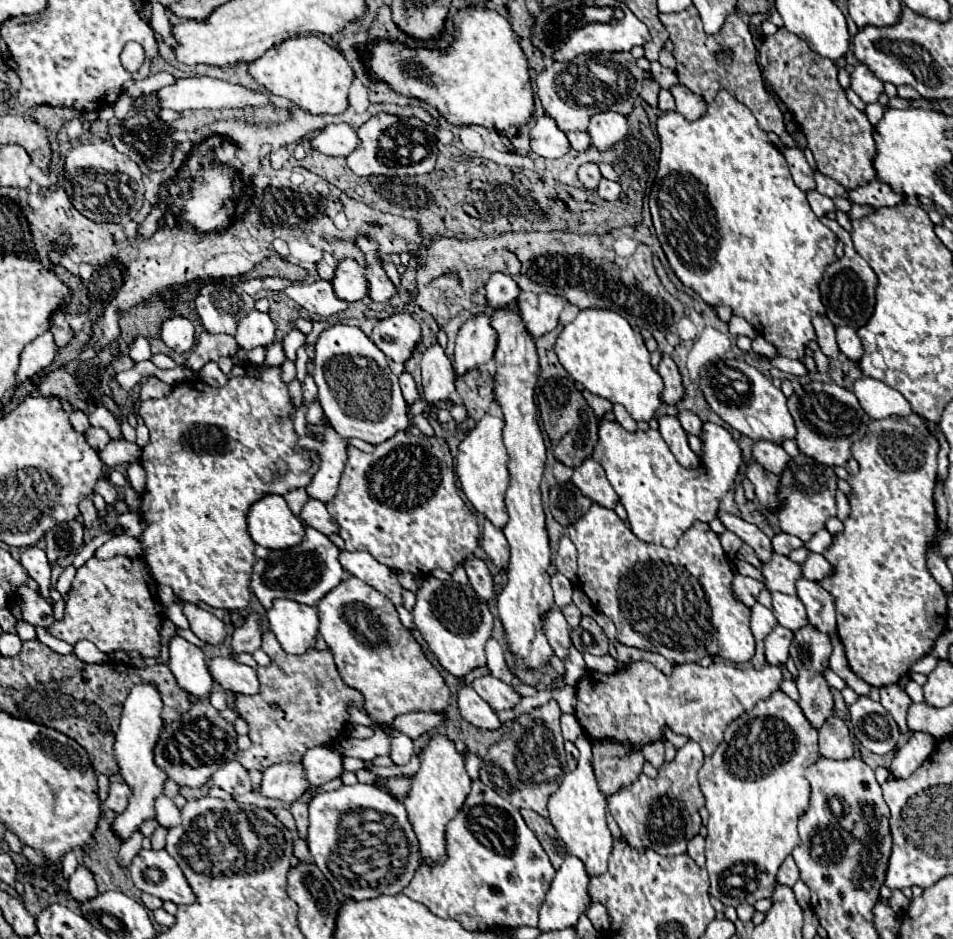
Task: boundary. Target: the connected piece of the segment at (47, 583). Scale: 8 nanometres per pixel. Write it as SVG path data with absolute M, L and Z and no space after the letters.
M37 546L25 548L21 552L21 564L29 572L29 576L39 584L39 588L45 590L45 598L47 598L49 588L51 588L51 564L47 560L45 550L41 550Z

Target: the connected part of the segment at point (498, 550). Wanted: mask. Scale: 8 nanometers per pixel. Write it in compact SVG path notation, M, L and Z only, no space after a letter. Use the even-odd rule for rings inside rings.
M485 520L485 526L483 526L481 546L489 554L489 558L497 564L497 568L507 568L507 564L509 564L509 544L507 544L501 528L495 528L489 520Z

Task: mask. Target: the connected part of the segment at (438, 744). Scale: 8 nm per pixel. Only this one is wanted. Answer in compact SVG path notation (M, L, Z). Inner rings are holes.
M433 736L423 748L423 760L419 772L413 776L411 792L403 800L413 832L419 842L421 862L427 866L437 866L445 860L445 826L459 812L467 794L471 790L471 780L465 770L465 758L445 736Z

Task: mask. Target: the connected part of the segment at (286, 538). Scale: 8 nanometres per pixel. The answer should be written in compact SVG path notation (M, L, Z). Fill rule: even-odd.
M269 494L251 506L249 534L255 544L269 550L285 550L301 544L305 536L303 524L293 516L287 502L279 494Z

